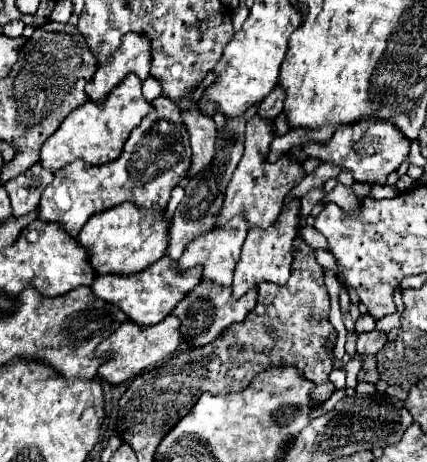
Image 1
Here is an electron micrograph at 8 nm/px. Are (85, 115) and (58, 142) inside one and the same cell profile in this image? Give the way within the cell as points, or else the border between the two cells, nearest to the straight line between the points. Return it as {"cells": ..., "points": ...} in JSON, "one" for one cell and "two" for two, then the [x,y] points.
{"cells":"one","points":[[74,123]]}

